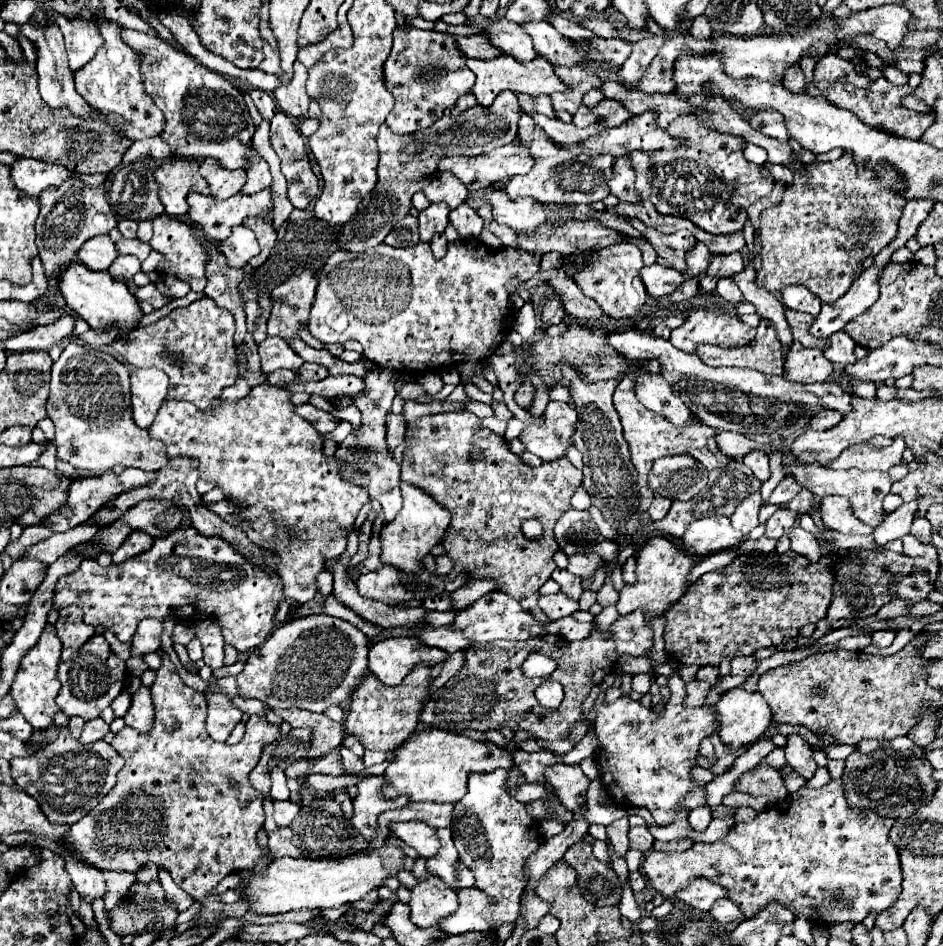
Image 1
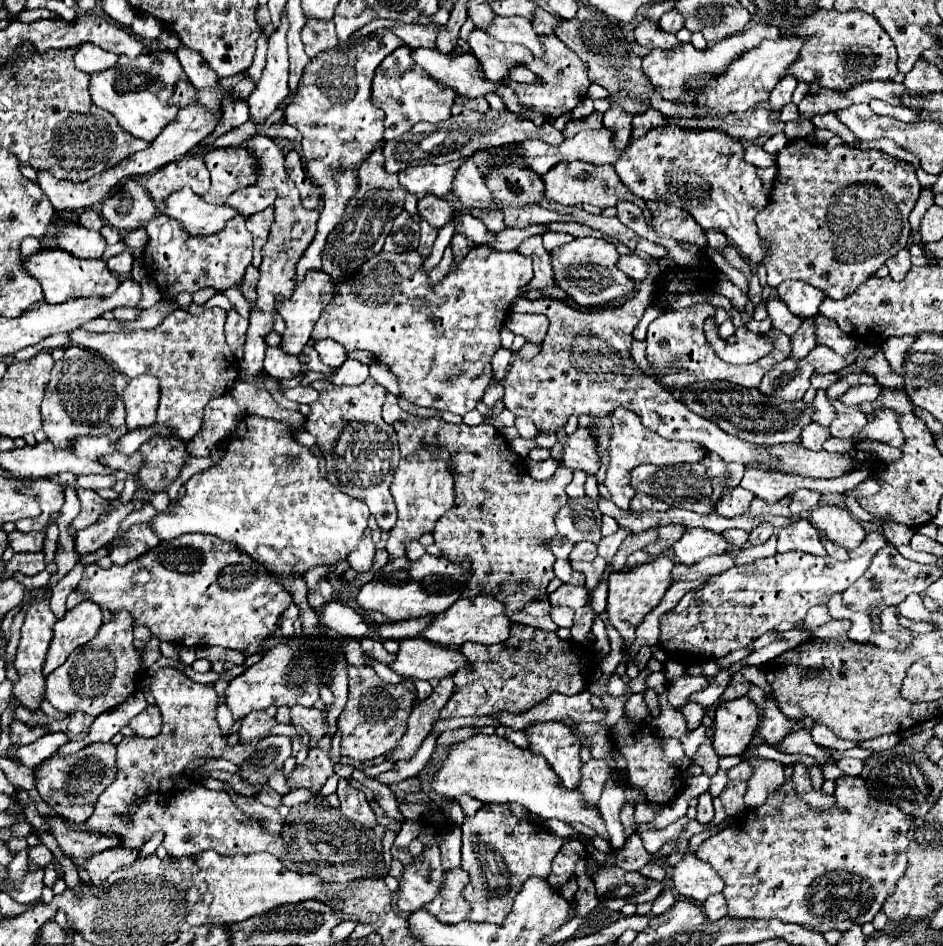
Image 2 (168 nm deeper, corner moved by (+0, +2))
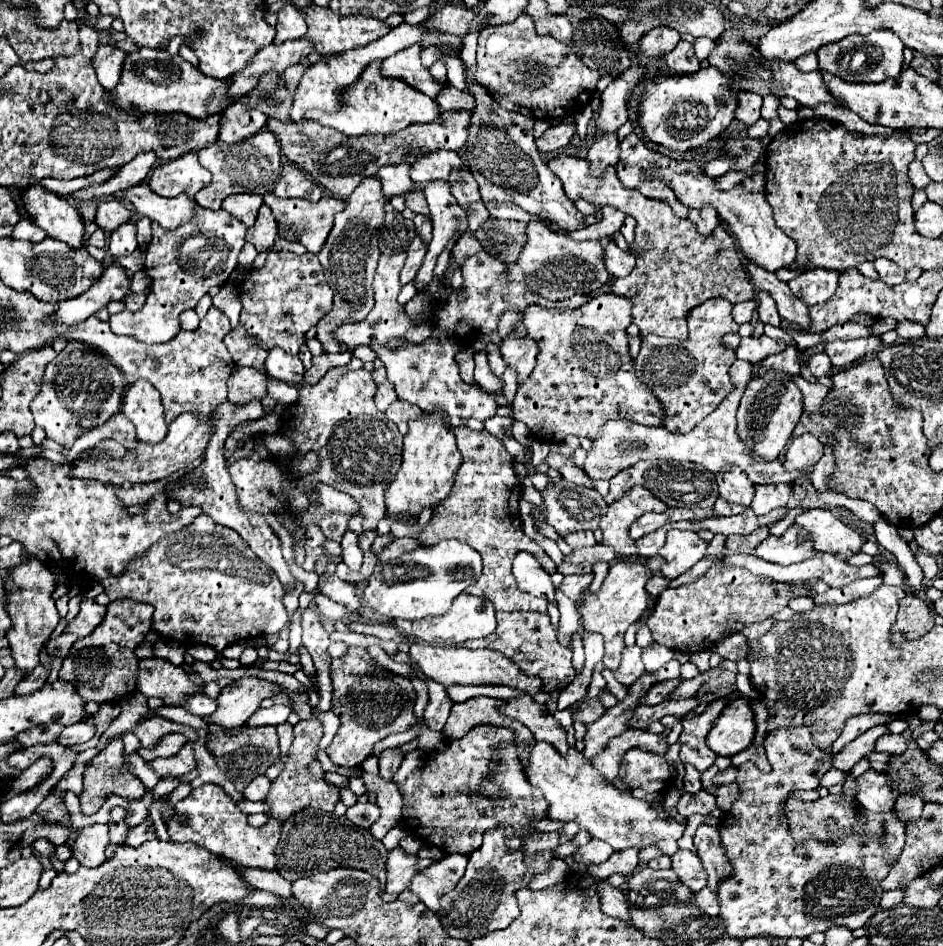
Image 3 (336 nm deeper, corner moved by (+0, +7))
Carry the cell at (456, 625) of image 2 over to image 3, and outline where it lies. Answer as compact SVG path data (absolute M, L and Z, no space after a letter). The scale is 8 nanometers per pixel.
M461 593L455 597L451 609L445 615L439 617L423 617L419 621L403 621L395 619L393 625L411 639L417 639L427 645L463 645L467 639L481 639L495 631L495 609L489 601L483 601L481 597Z

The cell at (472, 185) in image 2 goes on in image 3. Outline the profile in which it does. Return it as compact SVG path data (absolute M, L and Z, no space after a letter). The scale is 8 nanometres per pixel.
M437 149L437 151L415 157L415 161L411 163L411 169L409 169L409 173L411 173L409 177L419 185L425 185L435 179L447 181L453 167L461 167L461 157L455 151Z

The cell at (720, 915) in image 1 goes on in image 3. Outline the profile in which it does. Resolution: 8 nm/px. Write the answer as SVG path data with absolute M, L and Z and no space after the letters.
M703 887L699 893L695 893L695 905L699 909L703 909L703 913L707 913L707 915L717 917L717 913L719 913L719 905L717 903L719 903L717 895L709 887Z

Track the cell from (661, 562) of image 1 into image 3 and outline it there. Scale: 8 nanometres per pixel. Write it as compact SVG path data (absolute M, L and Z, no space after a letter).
M617 561L611 565L609 575L605 577L601 589L597 593L585 591L583 599L579 603L579 613L581 613L581 627L583 631L595 631L603 637L605 641L605 655L603 655L603 663L607 669L615 671L621 663L621 651L625 647L623 643L623 635L625 629L635 623L639 619L639 615L645 611L647 607L647 591L645 591L645 583L651 575L643 569L641 563L629 563L629 561Z

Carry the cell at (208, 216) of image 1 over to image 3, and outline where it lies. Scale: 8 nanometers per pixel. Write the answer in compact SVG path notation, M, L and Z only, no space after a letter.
M141 183L133 189L113 193L115 199L123 199L133 205L133 213L139 217L147 217L159 223L165 229L175 229L181 221L189 221L195 215L195 201L187 195L179 197L159 197L151 193L147 183Z

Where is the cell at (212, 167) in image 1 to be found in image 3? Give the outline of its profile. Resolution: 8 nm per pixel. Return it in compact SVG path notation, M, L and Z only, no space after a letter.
M259 131L253 137L247 137L235 145L223 145L223 143L213 143L201 151L197 151L199 163L213 175L211 183L203 187L197 195L195 201L203 209L221 209L221 201L231 195L231 193L255 193L255 195L265 195L275 189L275 181L281 171L281 149L275 137L271 137L269 131Z

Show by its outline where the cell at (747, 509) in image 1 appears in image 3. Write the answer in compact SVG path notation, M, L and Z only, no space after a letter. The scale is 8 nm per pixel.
M729 467L729 471L717 473L715 477L719 483L719 495L723 499L731 503L751 505L753 495L755 495L755 485L741 467Z

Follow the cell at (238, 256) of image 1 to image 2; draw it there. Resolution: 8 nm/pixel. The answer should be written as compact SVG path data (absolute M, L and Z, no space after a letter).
M157 214L147 226L149 242L145 248L145 266L149 276L157 282L163 300L175 300L177 292L195 292L205 286L213 286L215 290L227 290L235 286L245 268L253 260L253 236L245 226L245 218L233 218L227 226L213 236L193 236L189 234L181 222L169 218L165 214Z

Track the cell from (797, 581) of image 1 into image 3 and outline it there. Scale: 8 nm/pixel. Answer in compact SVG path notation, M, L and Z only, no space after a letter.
M715 565L687 585L665 589L657 599L653 615L647 619L647 627L655 643L693 653L705 645L713 645L729 633L741 631L745 625L769 619L773 613L787 607L789 599L799 595L811 593L807 589L795 589L783 583L771 583L765 577L755 577L743 567Z

